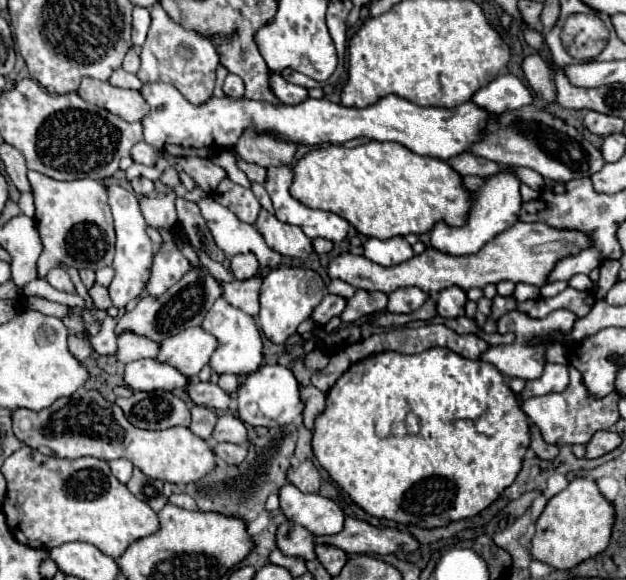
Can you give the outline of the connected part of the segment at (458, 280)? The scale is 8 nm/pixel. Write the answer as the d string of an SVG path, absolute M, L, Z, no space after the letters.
M515 222L511 228L507 228L507 232L501 232L499 236L495 236L495 240L489 240L477 254L471 256L451 256L451 254L437 252L435 248L429 248L423 254L405 260L403 264L385 268L381 264L367 260L365 256L341 254L329 262L327 274L329 278L339 278L351 284L353 288L361 288L367 292L381 290L385 294L403 286L417 286L427 294L437 294L449 286L459 286L463 290L469 290L469 288L483 288L487 284L497 284L503 280L511 280L515 284L525 282L533 286L545 286L547 276L557 260L577 254L587 246L589 246L589 238L583 232L555 230L539 222L537 224Z

